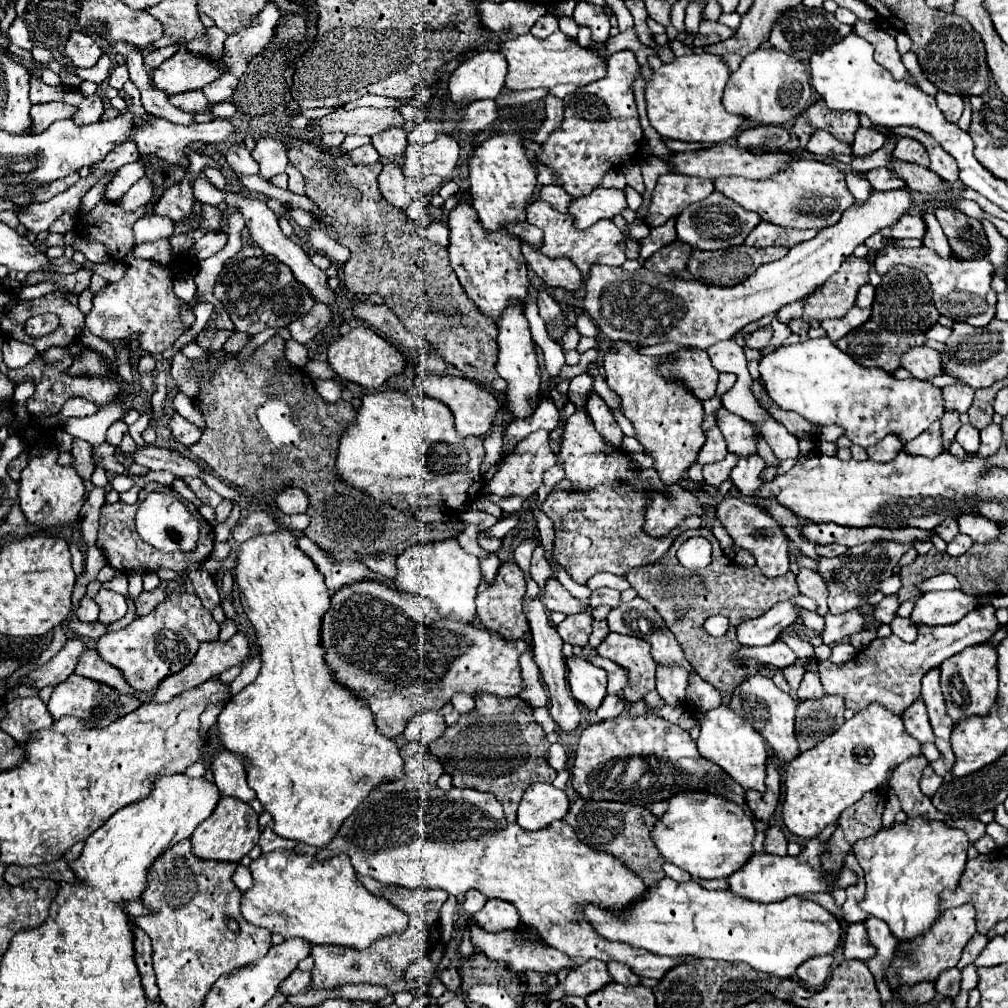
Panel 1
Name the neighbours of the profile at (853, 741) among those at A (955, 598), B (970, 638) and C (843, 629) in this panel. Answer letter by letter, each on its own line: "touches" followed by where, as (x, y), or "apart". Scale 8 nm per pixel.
A: apart
B: touches (882, 706)
C: apart

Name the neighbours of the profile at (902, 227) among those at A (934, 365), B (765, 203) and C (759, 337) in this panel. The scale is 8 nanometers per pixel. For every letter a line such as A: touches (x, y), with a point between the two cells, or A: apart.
A: apart
B: apart
C: apart

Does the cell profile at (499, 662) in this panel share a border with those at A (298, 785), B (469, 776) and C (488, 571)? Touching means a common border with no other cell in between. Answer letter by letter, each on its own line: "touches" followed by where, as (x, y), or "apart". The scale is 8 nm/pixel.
A: touches (341, 684)
B: touches (495, 695)
C: apart

